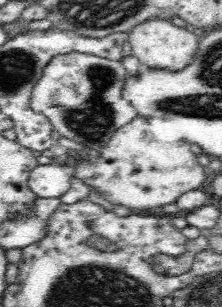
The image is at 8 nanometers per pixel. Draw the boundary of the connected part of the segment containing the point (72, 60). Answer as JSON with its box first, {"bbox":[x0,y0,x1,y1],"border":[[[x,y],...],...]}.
{"bbox":[31,52,137,150],"border":[[[70,52],[46,64],[31,94],[31,107],[42,112],[61,136],[80,142],[86,149],[100,150],[122,126],[137,116],[130,102],[123,100],[127,72],[120,61]]]}

